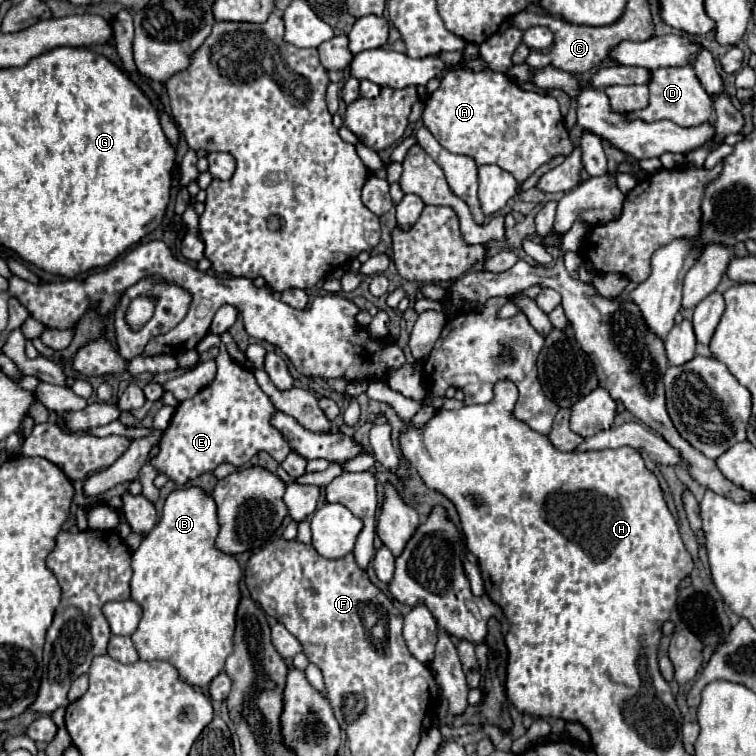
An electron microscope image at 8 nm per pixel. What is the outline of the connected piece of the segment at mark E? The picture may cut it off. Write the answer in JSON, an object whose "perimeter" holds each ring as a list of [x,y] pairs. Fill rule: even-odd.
{"perimeter":[[[224,346],[216,356],[216,364],[218,372],[214,382],[202,388],[194,398],[178,404],[172,422],[162,436],[160,452],[150,460],[158,472],[166,472],[170,480],[178,484],[186,484],[204,472],[212,472],[224,462],[242,466],[260,450],[266,450],[276,462],[282,462],[290,452],[288,442],[270,422],[274,404],[260,390],[252,370],[232,360]]]}

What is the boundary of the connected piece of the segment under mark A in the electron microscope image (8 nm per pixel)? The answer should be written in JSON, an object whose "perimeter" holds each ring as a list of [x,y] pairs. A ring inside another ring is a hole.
{"perimeter":[[[448,70],[442,76],[440,88],[426,100],[422,120],[446,150],[466,154],[478,166],[496,164],[514,174],[518,182],[524,182],[552,156],[570,154],[574,148],[558,102],[552,96],[522,90],[506,74],[492,70]]]}

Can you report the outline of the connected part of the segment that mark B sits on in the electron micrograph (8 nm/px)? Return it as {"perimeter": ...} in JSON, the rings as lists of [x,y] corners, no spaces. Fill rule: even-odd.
{"perimeter":[[[190,486],[186,490],[174,490],[166,498],[160,522],[142,540],[140,548],[132,554],[132,570],[134,570],[132,582],[130,582],[132,600],[136,600],[144,610],[140,624],[138,624],[136,632],[132,634],[132,642],[134,642],[134,646],[136,646],[136,650],[138,650],[142,660],[166,660],[166,662],[170,662],[180,672],[180,678],[190,682],[192,686],[206,686],[214,676],[218,676],[222,672],[224,660],[232,652],[232,636],[234,636],[234,626],[236,626],[236,608],[240,604],[240,586],[238,584],[240,584],[240,578],[242,578],[242,570],[240,570],[240,566],[238,566],[234,556],[224,554],[222,550],[216,548],[216,536],[218,536],[218,522],[216,522],[216,502],[214,502],[214,498],[210,494],[206,494],[202,488],[198,488],[198,486]]]}

